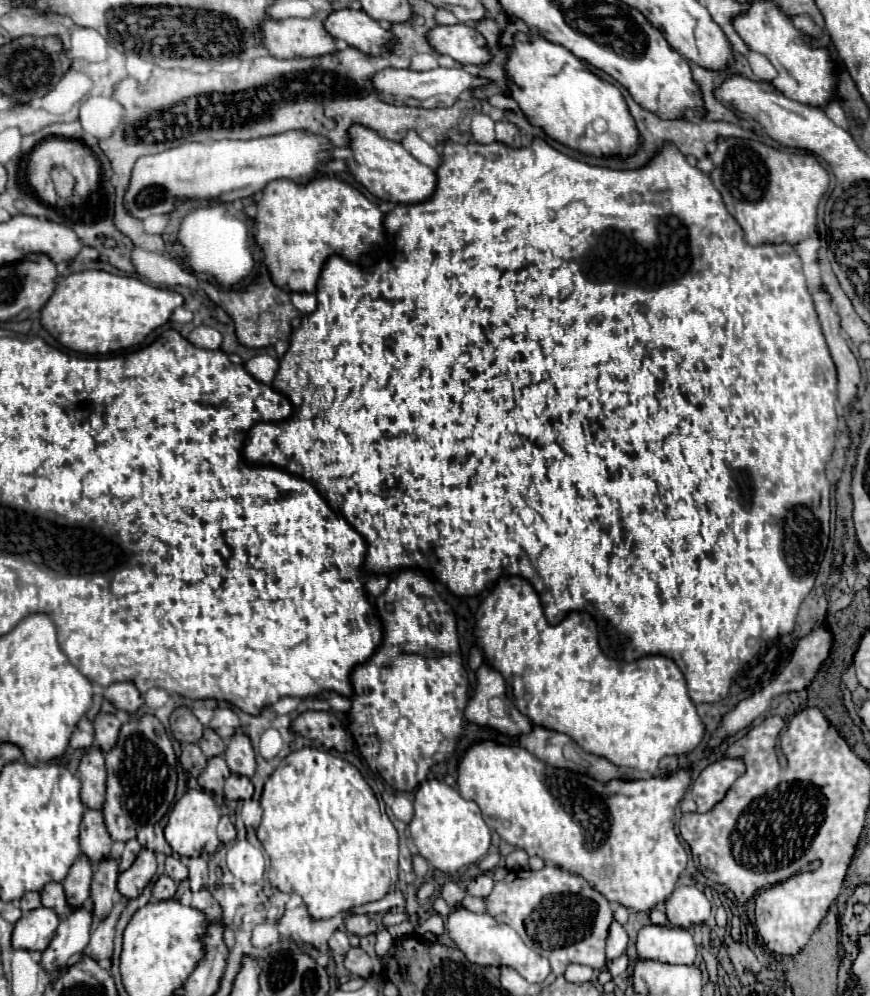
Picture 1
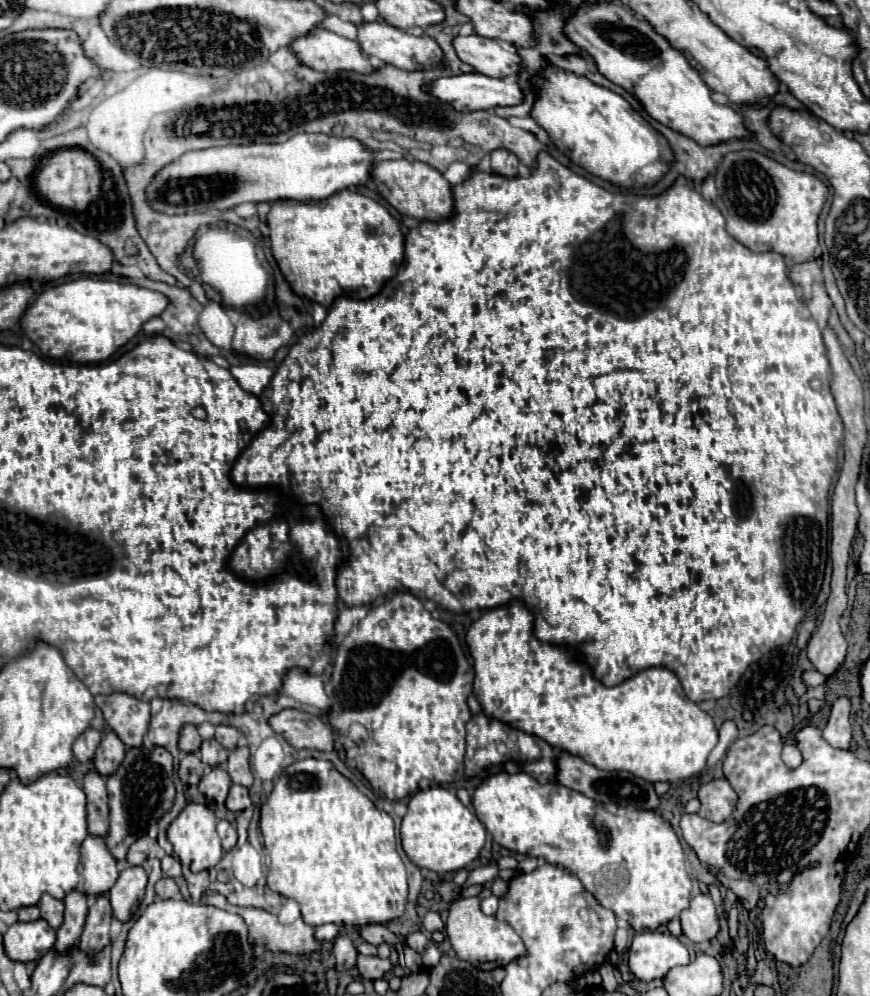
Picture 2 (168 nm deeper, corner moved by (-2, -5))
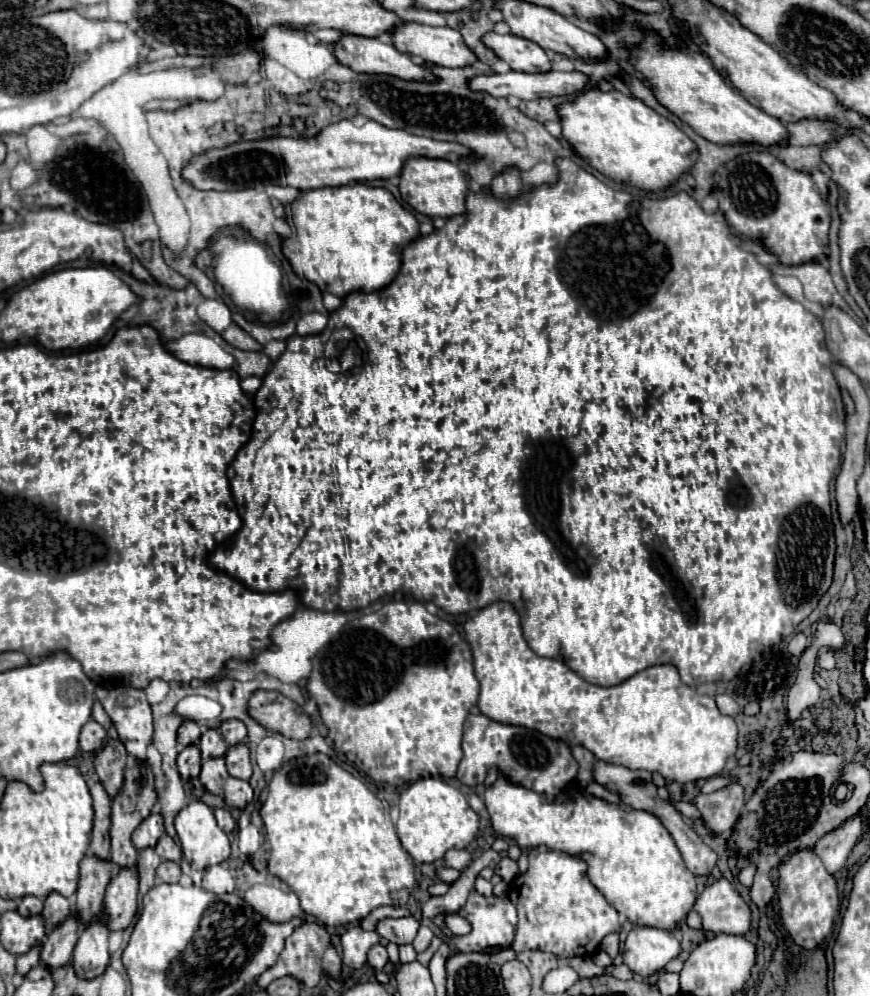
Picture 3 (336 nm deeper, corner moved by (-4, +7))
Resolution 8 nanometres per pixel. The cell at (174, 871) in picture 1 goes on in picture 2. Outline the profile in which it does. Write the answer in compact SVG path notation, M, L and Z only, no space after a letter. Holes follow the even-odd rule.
M164 856L164 858L162 858L162 872L164 872L164 876L170 876L170 878L182 876L180 860L178 860L176 856Z

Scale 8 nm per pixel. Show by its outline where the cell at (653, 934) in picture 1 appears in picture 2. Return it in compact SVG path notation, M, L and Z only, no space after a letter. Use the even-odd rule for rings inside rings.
M670 932L636 934L628 952L628 966L638 980L662 980L670 968L688 964L686 946Z

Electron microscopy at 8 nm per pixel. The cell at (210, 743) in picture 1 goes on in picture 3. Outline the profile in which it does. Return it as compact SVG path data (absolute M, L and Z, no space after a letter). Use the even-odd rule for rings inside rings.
M206 728L200 736L200 752L202 758L214 758L214 756L224 756L228 750L228 744L224 742L224 738L220 736L220 732L216 728Z

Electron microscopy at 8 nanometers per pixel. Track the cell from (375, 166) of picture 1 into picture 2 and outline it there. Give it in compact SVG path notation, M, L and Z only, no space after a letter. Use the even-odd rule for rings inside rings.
M386 160L378 162L372 168L372 180L384 194L390 206L394 206L400 214L412 216L416 220L446 220L454 214L454 196L450 182L432 166L424 162L408 162L408 160Z

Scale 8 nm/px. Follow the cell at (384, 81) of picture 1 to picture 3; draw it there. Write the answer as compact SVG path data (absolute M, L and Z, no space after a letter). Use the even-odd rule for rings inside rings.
M563 58L559 62L553 62L550 72L538 72L538 74L530 74L530 72L506 72L506 74L478 74L470 78L470 90L472 92L488 92L494 98L506 98L506 96L516 96L520 100L534 100L534 98L542 98L542 96L564 96L564 94L574 94L584 90L586 86L586 76L576 72L573 63Z

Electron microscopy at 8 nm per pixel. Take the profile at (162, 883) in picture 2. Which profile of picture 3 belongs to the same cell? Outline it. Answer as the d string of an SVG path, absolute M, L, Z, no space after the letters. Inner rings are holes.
M164 860L164 862L158 866L156 874L158 874L158 878L160 878L162 882L178 882L180 876L182 876L180 866L178 866L176 862L168 862L168 860Z

